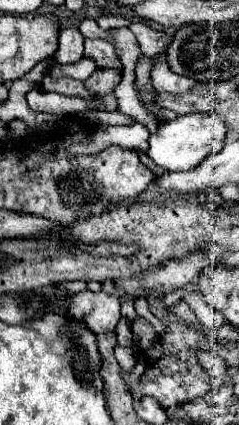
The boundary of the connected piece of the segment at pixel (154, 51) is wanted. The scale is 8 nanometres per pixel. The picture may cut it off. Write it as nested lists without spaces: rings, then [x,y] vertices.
[[[143,22],[132,23],[129,28],[138,40],[143,55],[148,58],[162,54],[173,39],[173,36],[154,30]]]

